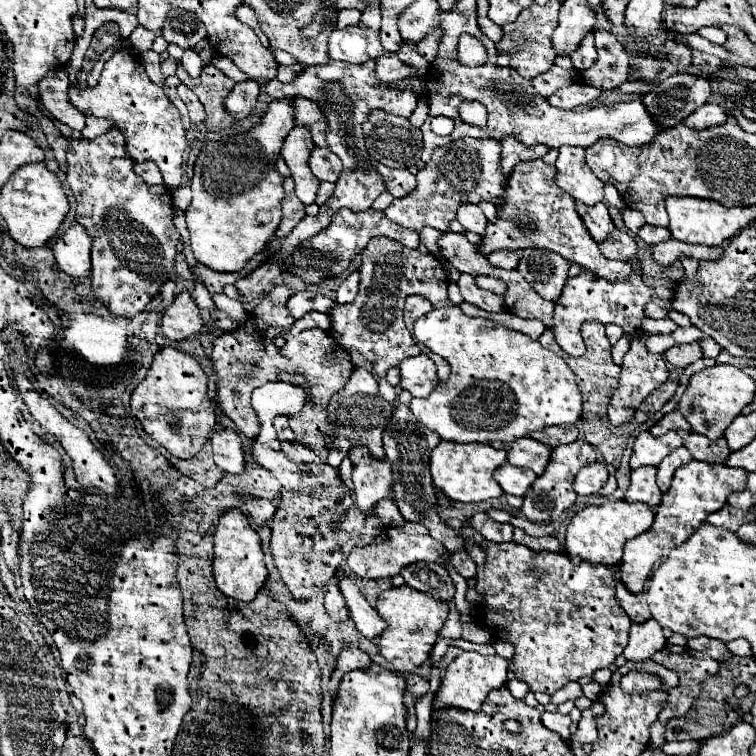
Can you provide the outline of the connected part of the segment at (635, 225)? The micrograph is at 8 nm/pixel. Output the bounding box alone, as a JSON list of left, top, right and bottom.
[623,209,645,233]

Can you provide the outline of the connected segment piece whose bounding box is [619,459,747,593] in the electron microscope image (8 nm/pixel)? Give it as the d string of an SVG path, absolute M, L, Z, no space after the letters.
M693 459L687 465L679 467L673 475L669 491L663 495L663 501L655 509L655 523L651 525L651 529L639 537L633 537L625 545L625 553L619 565L619 579L625 583L625 587L629 587L629 591L633 593L641 593L645 579L663 563L663 557L667 557L673 547L689 539L689 535L697 531L699 523L705 521L709 513L721 509L727 503L729 493L745 489L745 481L745 469L735 469L725 463L703 463Z

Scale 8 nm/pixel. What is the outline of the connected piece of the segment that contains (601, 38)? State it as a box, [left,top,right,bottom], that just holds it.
[585,29,629,89]

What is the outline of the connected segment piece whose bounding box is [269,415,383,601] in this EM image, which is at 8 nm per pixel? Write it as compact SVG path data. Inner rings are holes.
M287 415L275 419L275 429L277 429L277 439L283 445L283 451L303 465L301 469L305 479L305 491L295 493L281 489L281 503L277 507L275 521L271 523L273 535L269 545L275 567L279 569L283 583L289 587L295 599L305 601L317 595L323 589L323 585L335 575L343 559L339 543L347 543L347 553L353 547L365 547L377 537L383 525L377 515L365 515L355 505L355 501L341 487L339 473L333 467L319 463L319 459L309 459L311 449L307 449L297 441L297 435L289 427Z

